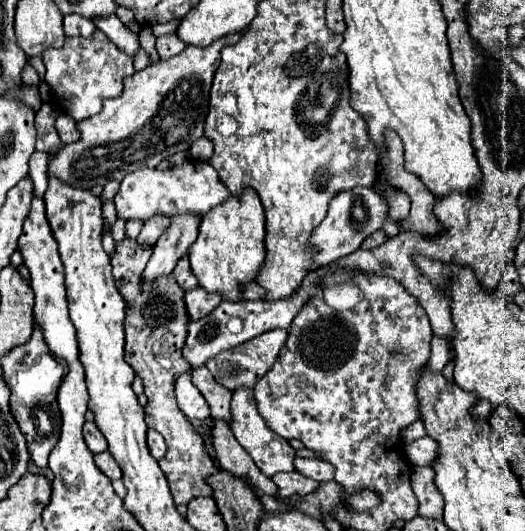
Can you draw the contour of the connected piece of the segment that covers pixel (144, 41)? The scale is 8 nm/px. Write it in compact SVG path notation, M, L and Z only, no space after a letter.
M142 28L142 30L138 32L138 42L140 42L140 46L152 56L152 60L158 60L158 54L156 54L156 48L154 48L156 38L154 38L154 34L150 32L150 28Z

